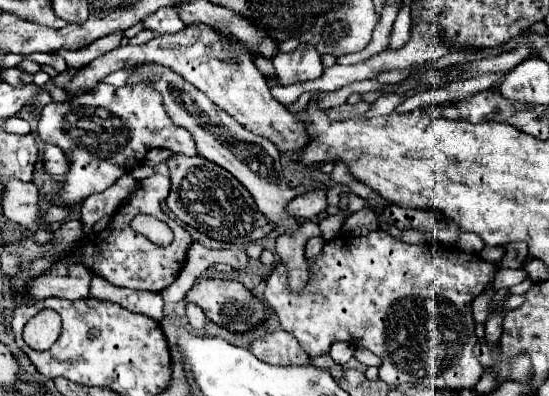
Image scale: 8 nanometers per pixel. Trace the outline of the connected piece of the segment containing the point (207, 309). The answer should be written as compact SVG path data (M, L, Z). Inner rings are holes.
M199 280L185 294L185 302L195 302L199 308L203 308L203 312L207 314L207 318L211 322L223 324L235 332L245 332L247 328L255 326L257 322L261 322L269 314L265 310L265 306L259 300L255 300L253 294L237 280Z

